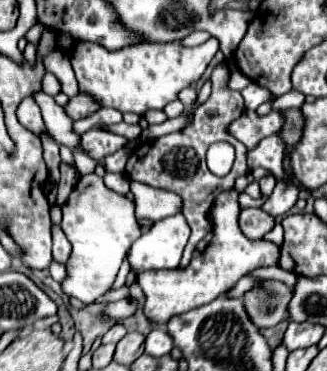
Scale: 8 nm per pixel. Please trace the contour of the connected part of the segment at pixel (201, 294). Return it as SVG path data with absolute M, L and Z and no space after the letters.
M234 189L220 193L212 205L212 219L214 219L212 231L198 243L190 265L186 269L160 269L160 271L140 273L138 285L146 295L144 313L152 323L164 325L174 315L186 313L190 309L214 301L248 271L262 265L276 265L278 247L274 243L266 239L250 241L242 235L238 222L240 211L238 193Z

